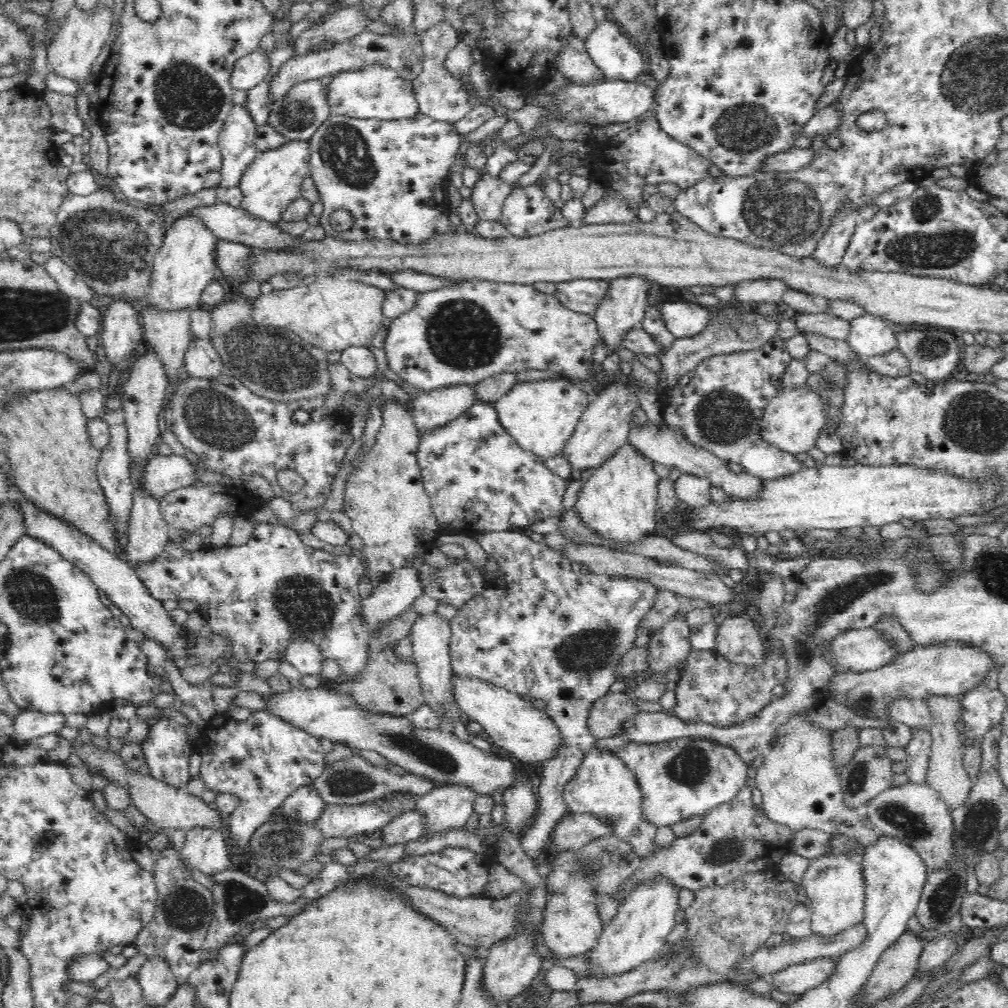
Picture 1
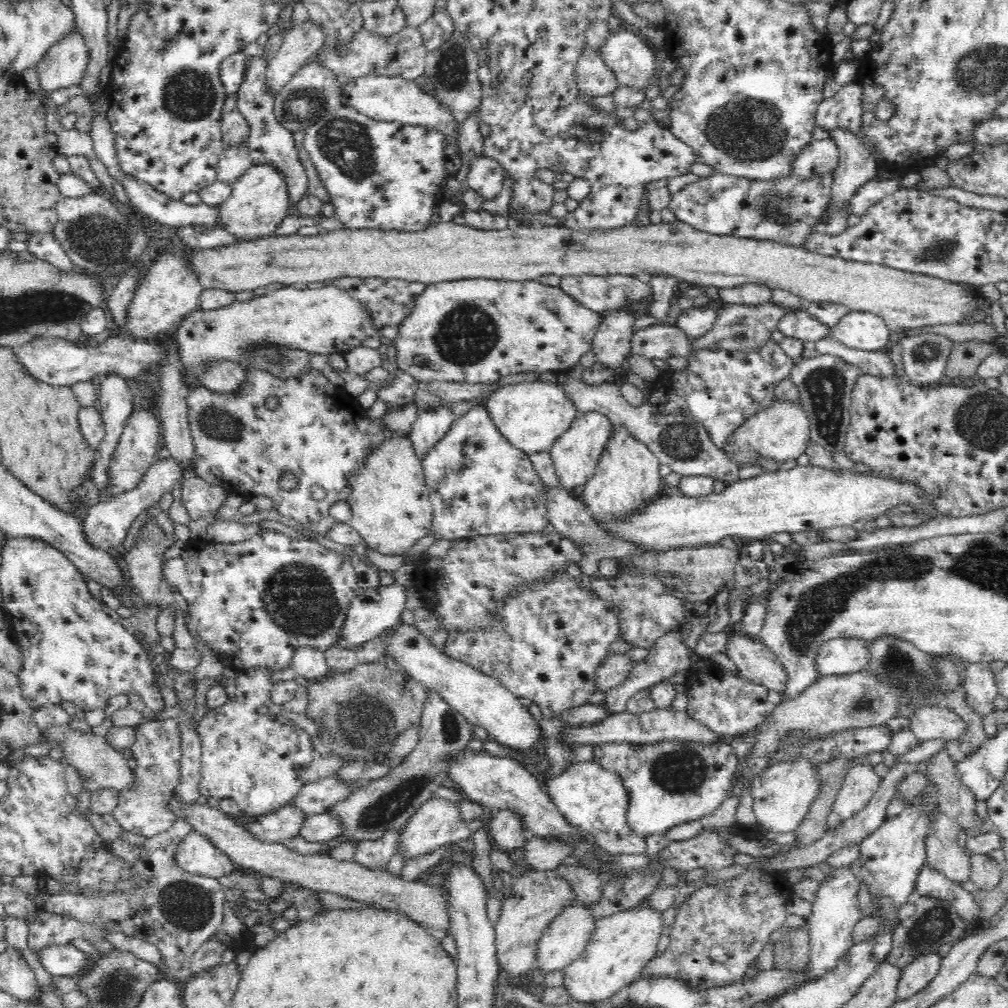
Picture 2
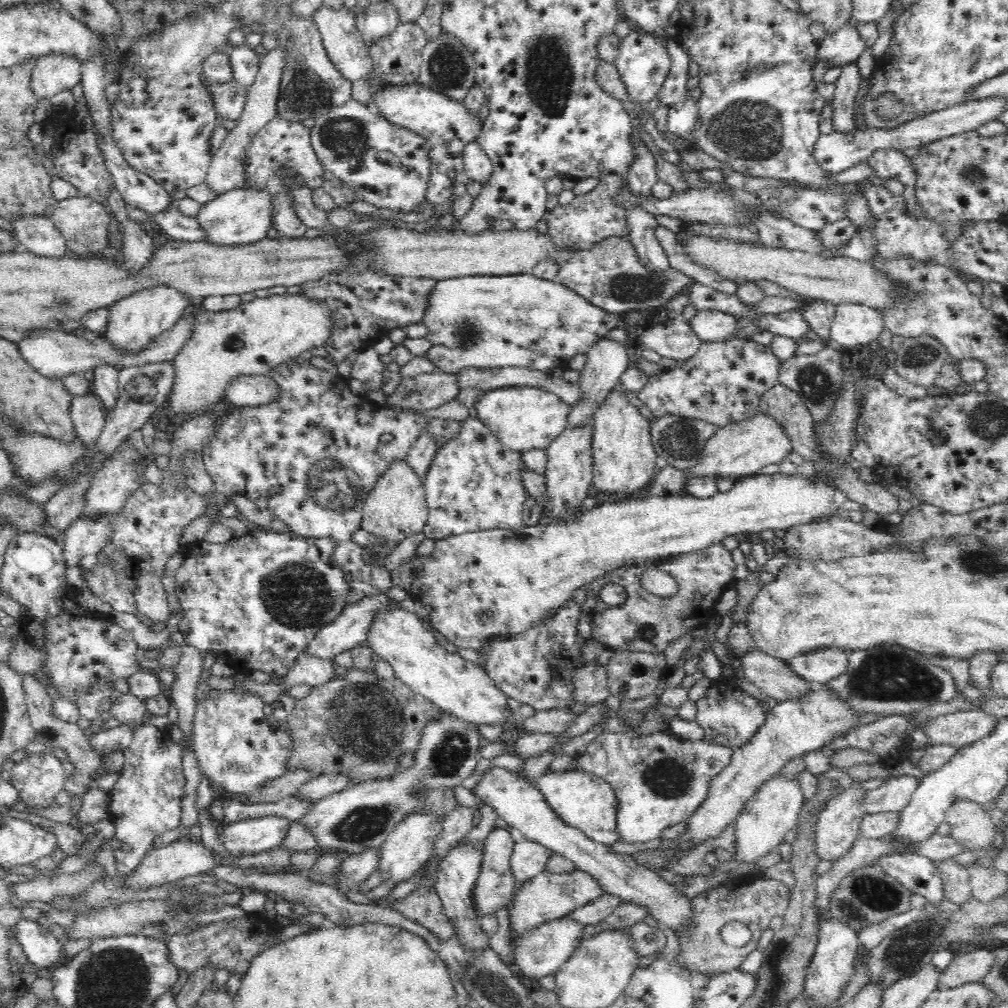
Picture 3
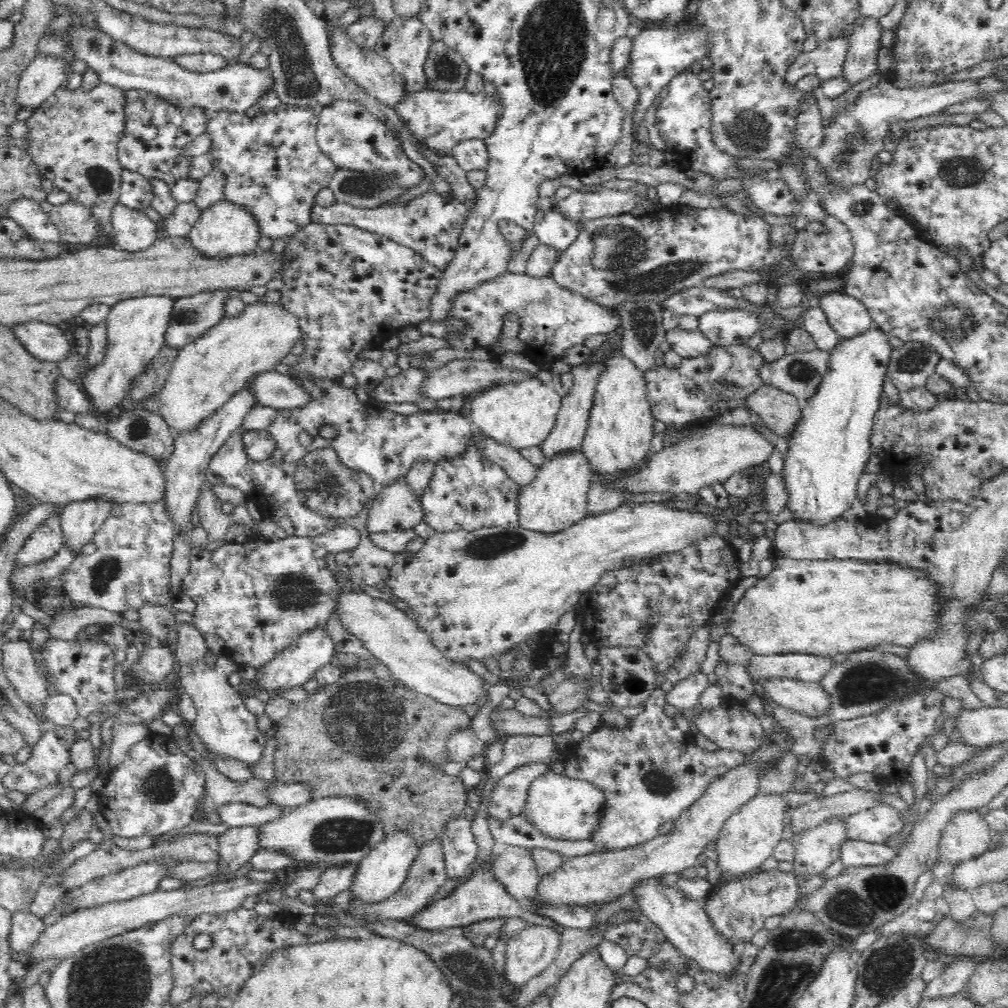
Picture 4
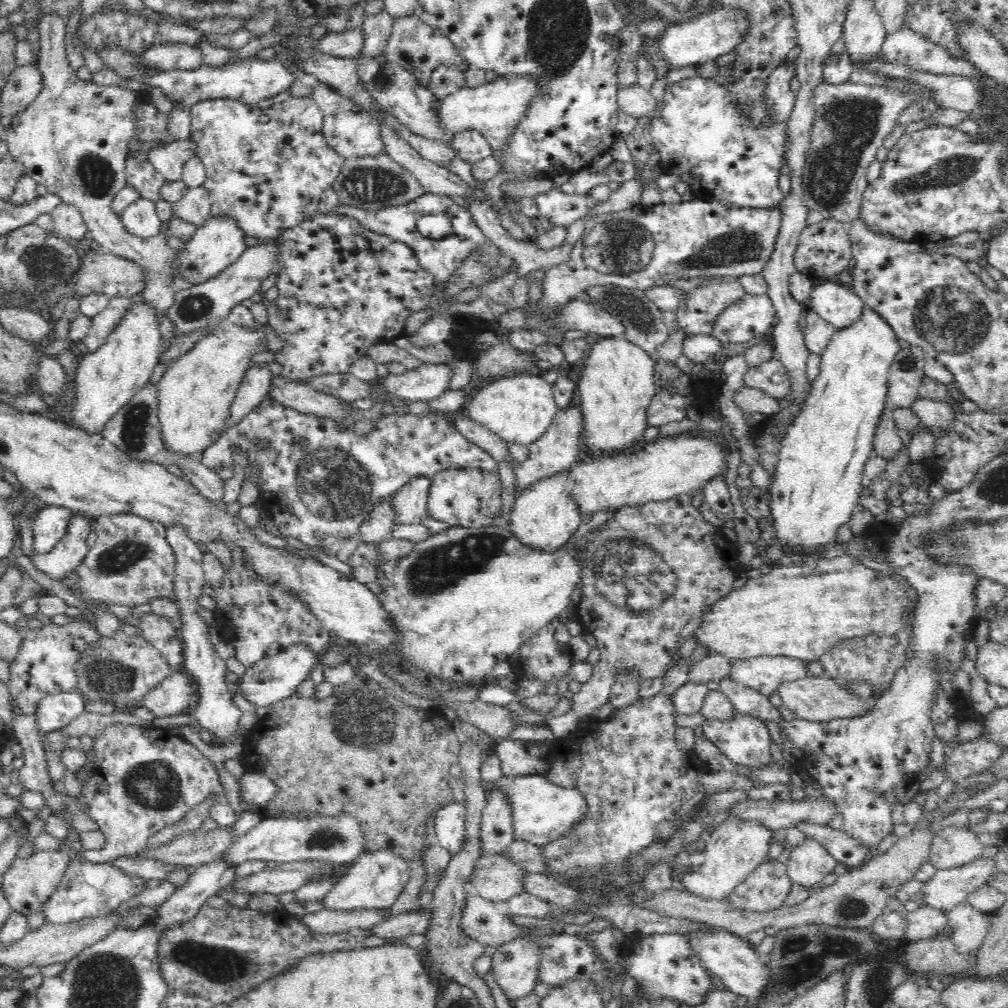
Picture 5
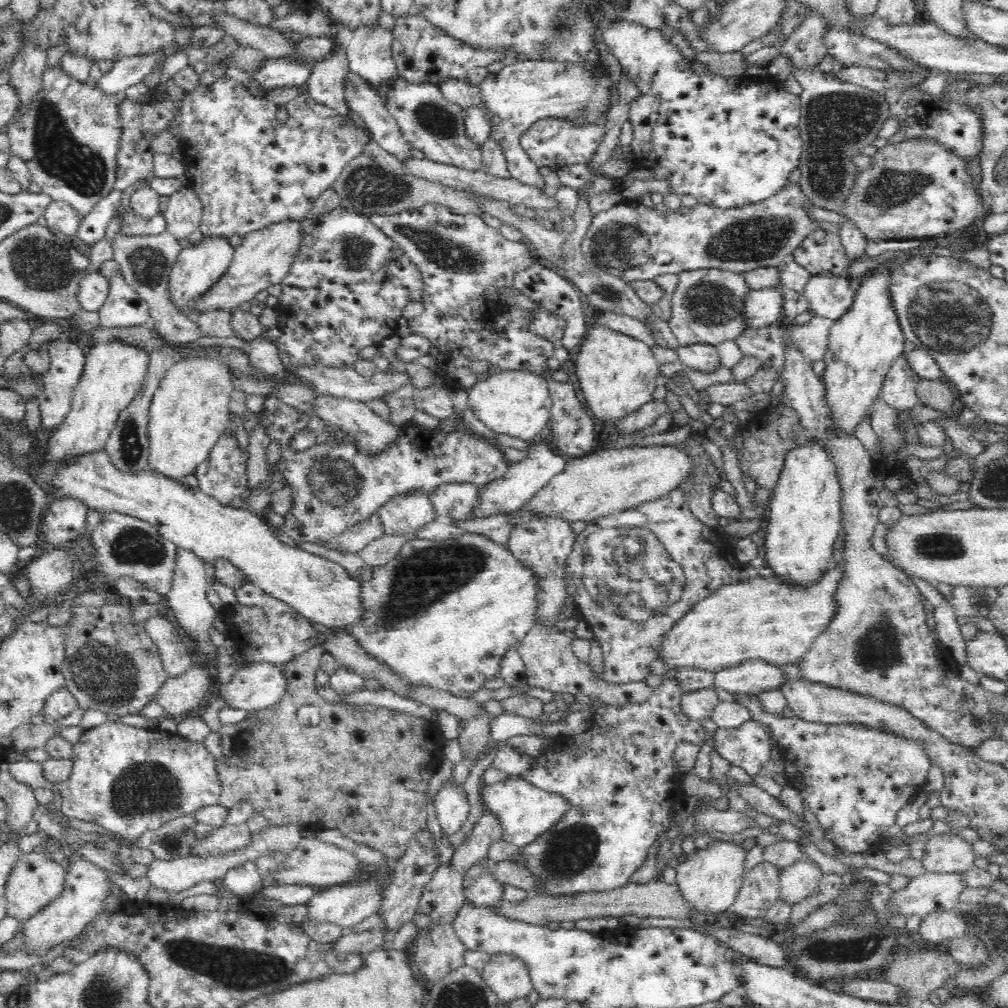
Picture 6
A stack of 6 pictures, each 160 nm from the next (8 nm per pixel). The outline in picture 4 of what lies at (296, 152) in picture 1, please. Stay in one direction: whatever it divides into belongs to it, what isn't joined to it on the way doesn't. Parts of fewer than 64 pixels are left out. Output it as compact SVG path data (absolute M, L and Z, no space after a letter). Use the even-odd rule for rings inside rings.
M222 200L201 213L187 237L190 239L191 246L203 258L226 260L232 256L246 256L246 254L253 252L257 247L258 240L260 240L259 234L257 224L247 214L247 210L243 210L241 206L235 206L227 200Z

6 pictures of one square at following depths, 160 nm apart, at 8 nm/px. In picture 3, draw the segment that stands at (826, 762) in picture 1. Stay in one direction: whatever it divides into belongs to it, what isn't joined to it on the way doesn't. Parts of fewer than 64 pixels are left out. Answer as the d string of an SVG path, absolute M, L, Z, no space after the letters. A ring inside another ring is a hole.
M777 774L760 786L750 800L746 801L742 812L734 821L734 856L742 864L756 864L758 860L772 854L778 845L784 843L789 830L794 830L804 806L804 797L798 780L782 778Z

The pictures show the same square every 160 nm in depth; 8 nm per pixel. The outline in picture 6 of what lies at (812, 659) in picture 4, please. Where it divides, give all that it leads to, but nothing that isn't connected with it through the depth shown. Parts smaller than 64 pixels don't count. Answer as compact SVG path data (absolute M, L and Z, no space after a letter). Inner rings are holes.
M749 660L714 673L713 686L732 695L757 695L780 688L786 675L778 666L763 660Z

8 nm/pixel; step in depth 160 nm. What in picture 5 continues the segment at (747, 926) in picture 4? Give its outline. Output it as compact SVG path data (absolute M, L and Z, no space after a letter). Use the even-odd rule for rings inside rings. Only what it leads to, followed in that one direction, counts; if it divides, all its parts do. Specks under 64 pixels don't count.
M784 859L767 860L760 863L742 884L734 888L726 901L742 911L766 913L782 907L791 888Z

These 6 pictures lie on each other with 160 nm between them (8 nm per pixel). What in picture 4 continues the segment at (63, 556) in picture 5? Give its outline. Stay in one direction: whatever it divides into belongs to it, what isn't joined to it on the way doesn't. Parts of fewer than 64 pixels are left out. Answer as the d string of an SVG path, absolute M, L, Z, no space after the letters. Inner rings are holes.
M85 501L61 508L64 545L72 553L82 553L86 544L93 542L97 530L106 522L114 505L104 501Z

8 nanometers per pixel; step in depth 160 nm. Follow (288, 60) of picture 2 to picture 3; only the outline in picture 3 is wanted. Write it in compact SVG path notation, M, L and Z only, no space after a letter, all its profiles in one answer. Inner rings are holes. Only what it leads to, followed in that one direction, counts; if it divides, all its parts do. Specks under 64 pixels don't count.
M274 48L261 59L256 80L249 86L249 96L242 116L237 120L235 128L230 130L228 136L222 142L220 148L212 155L209 169L203 182L209 190L217 196L238 188L243 180L243 160L247 153L246 148L252 140L254 133L262 130L265 124L278 116L278 98L280 98L280 85L282 80L282 68L284 68L284 54L281 48Z

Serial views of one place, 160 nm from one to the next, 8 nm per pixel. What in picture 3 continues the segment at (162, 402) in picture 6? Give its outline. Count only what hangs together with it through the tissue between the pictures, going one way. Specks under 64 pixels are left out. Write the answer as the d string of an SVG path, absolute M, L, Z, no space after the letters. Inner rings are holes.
M273 294L268 297L255 297L252 301L241 302L236 308L227 311L196 311L196 326L192 338L173 358L175 377L169 400L163 410L164 416L194 416L200 410L210 411L226 399L226 390L234 384L238 376L268 375L270 371L286 360L300 356L313 347L323 346L331 333L331 320L321 302L310 302L299 294Z

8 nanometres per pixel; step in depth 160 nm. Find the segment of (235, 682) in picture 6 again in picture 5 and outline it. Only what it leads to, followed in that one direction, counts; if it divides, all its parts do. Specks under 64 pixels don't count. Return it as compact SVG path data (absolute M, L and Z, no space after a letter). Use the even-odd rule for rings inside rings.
M294 644L290 648L286 648L286 652L266 657L247 668L246 672L239 677L238 680L241 680L241 682L236 684L234 692L240 692L240 696L256 708L276 706L280 704L282 699L294 694L302 681L310 678L311 670L318 664L320 659L320 654L312 652L307 646Z

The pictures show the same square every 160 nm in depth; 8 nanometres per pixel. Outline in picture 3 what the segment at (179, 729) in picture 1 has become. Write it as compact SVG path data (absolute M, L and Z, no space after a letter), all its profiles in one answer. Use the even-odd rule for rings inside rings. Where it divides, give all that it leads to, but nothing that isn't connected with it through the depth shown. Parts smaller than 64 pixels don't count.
M144 722L135 729L131 743L122 752L125 765L108 783L111 798L108 811L116 826L115 838L128 844L131 850L113 851L117 868L113 883L120 874L128 874L139 865L158 836L176 830L182 824L182 800L186 798L184 750L172 741L168 729L159 729Z

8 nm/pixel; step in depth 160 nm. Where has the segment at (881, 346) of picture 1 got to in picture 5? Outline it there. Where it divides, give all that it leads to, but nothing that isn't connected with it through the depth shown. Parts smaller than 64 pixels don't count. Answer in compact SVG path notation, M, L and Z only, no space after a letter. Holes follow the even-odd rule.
M822 282L813 287L807 305L837 329L844 328L858 318L864 301L848 285Z

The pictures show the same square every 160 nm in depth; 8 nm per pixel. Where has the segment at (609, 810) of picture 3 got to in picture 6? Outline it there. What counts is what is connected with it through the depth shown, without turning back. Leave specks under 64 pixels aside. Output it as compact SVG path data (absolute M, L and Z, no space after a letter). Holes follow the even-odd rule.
M519 777L506 778L502 782L480 789L480 800L487 812L495 816L501 828L500 839L515 844L520 849L549 829L567 809L567 802L558 794L550 794L532 786Z

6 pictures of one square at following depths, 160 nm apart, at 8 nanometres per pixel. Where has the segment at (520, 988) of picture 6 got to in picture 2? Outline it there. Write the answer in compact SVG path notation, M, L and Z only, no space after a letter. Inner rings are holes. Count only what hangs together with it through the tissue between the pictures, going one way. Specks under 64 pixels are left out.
M572 904L568 908L564 908L554 920L546 927L546 930L539 936L538 942L535 944L536 960L534 967L538 968L546 974L560 971L566 968L568 964L572 964L584 952L593 931L595 919L592 915L584 910L579 904Z

